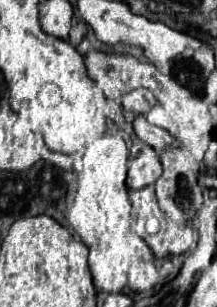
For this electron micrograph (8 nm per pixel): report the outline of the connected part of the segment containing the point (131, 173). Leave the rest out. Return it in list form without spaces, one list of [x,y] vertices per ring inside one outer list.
[[[150,147],[142,149],[128,167],[128,189],[142,189],[154,185],[154,181],[162,175],[162,161],[158,161],[158,153]]]

